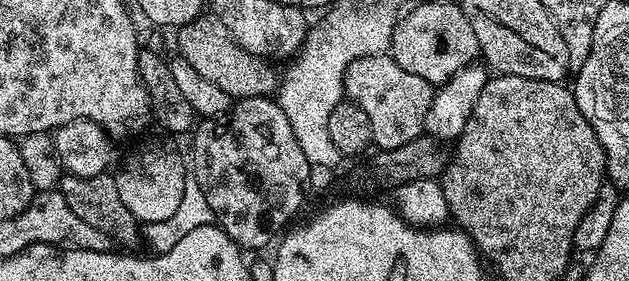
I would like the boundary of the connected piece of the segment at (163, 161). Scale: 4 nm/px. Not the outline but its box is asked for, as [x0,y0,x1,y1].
[114,148,188,223]

